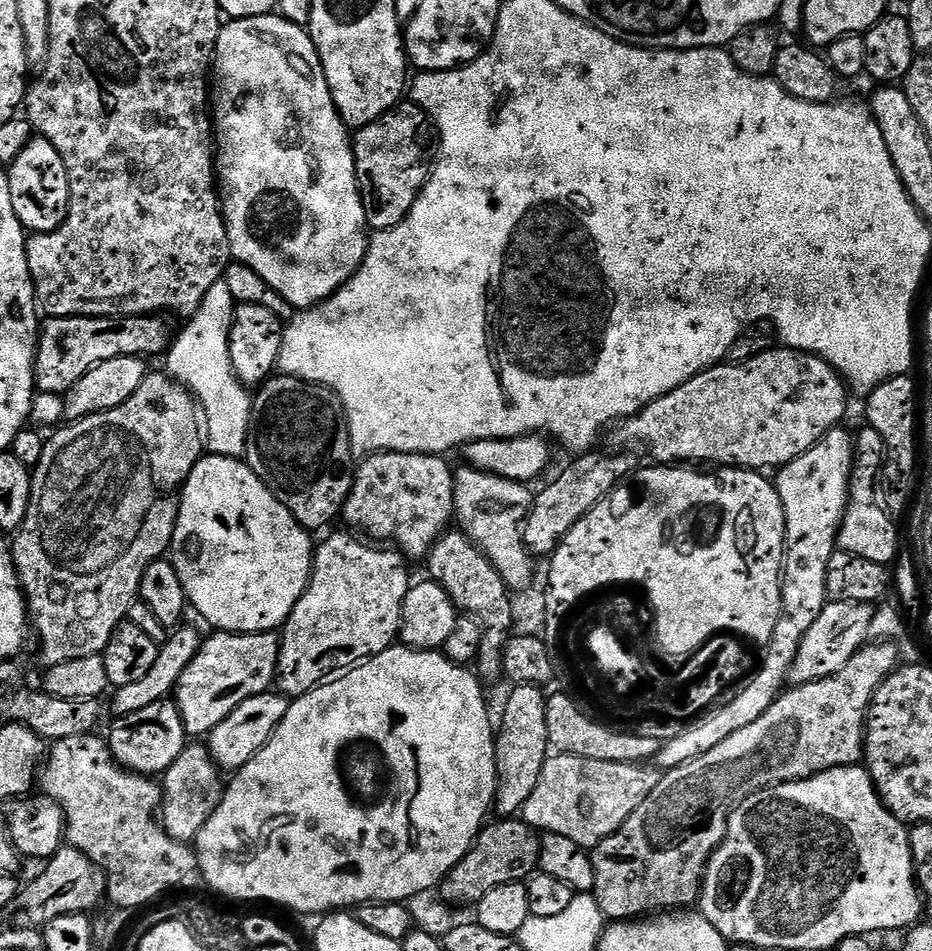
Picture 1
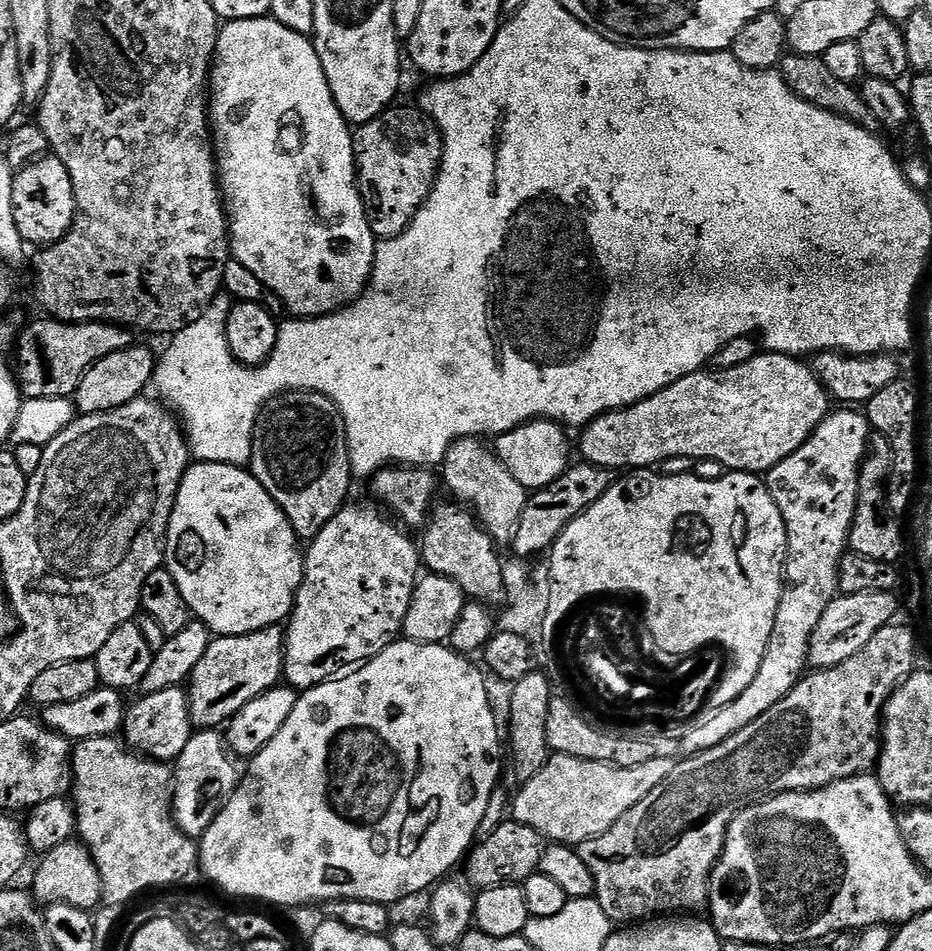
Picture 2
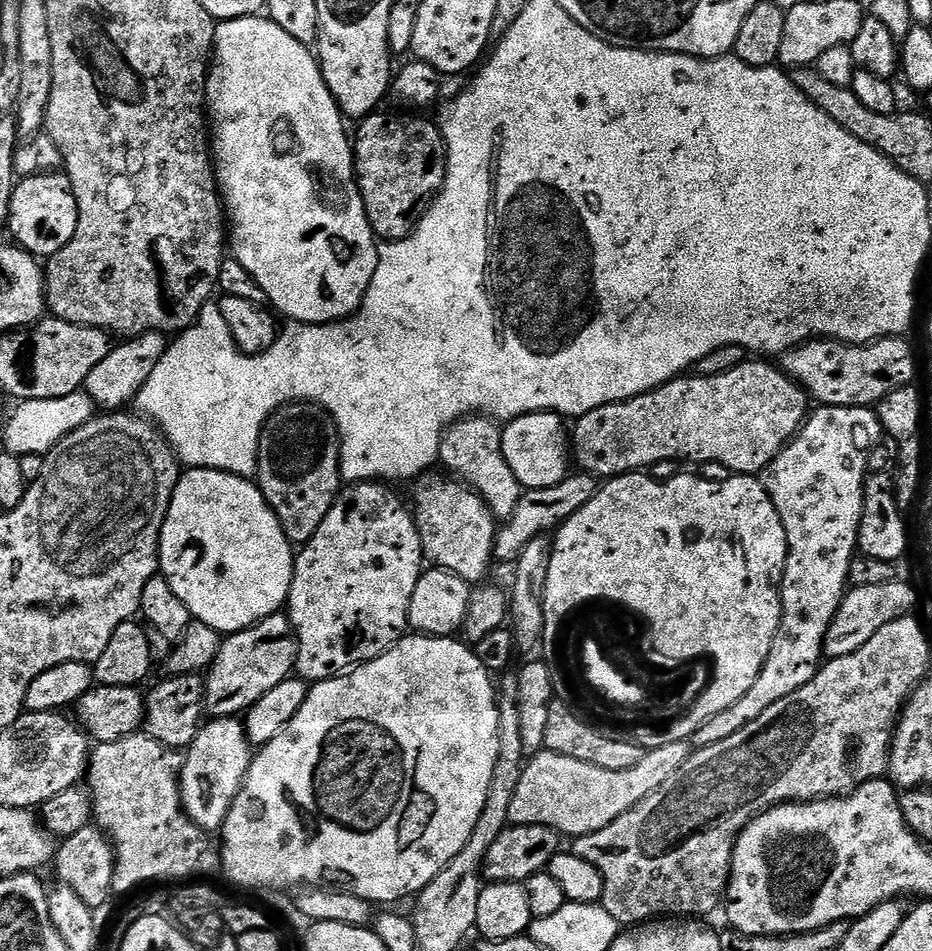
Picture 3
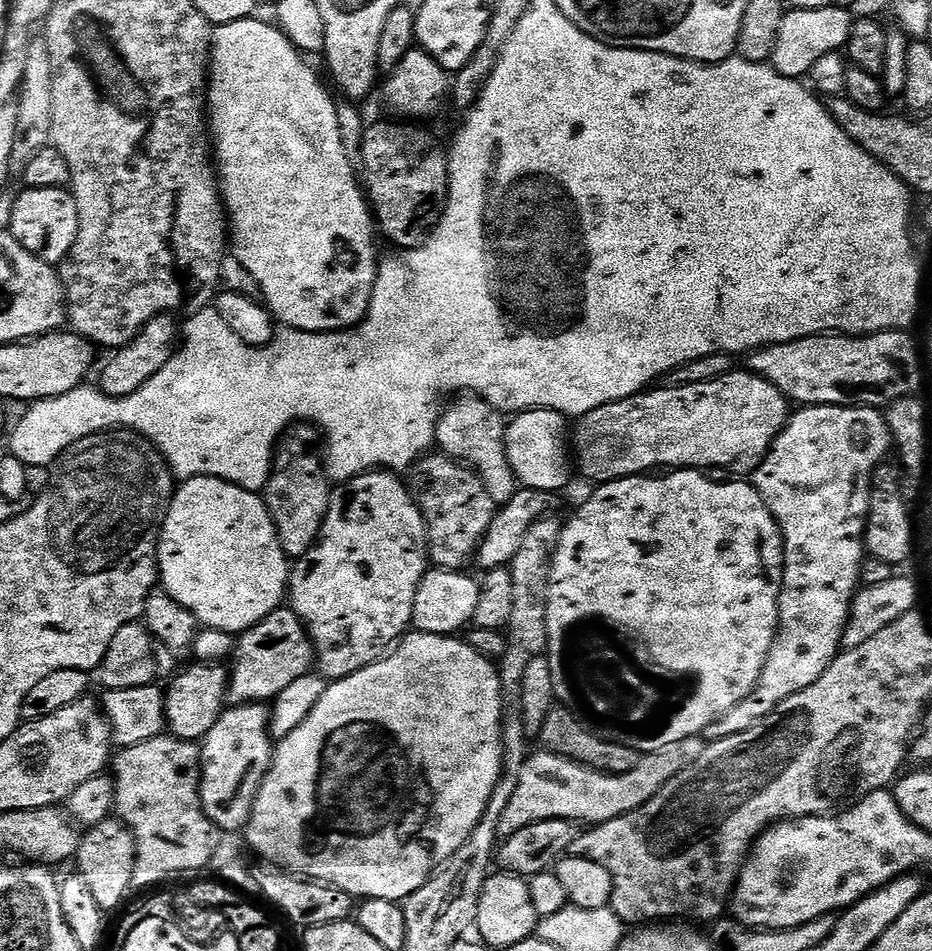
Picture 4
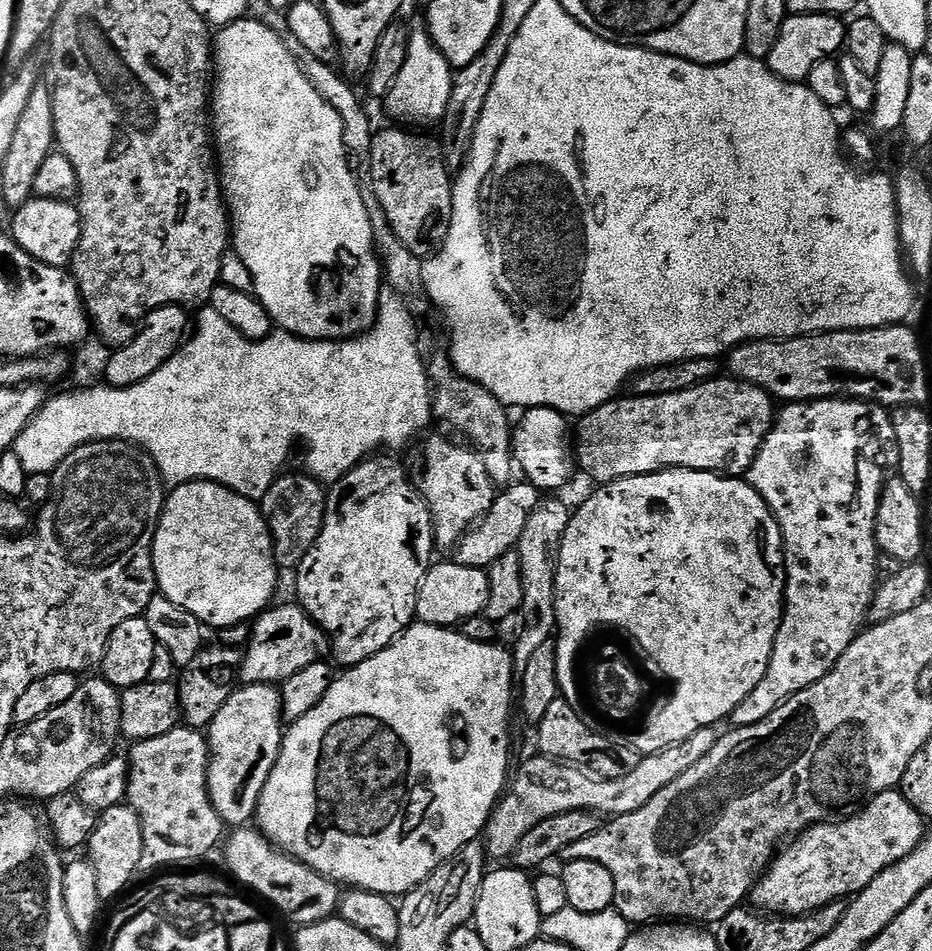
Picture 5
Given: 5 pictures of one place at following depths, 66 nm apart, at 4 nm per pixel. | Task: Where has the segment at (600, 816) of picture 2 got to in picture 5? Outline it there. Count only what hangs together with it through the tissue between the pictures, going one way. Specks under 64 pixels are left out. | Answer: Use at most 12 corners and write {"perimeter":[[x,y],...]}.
{"perimeter":[[703,728],[626,778],[535,758],[515,769],[482,833],[496,862],[538,822],[642,810],[720,740]]}

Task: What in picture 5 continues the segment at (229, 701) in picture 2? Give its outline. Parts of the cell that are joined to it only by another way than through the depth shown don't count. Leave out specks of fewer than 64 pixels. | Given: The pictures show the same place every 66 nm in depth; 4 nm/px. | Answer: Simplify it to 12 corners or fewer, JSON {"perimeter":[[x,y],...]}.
{"perimeter":[[299,603],[255,617],[241,685],[283,685],[326,637]]}

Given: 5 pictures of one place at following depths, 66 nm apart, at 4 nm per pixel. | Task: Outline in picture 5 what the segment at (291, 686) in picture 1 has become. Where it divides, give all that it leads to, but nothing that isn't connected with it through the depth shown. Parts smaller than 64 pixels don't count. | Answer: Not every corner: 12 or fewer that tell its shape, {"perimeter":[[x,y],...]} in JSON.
{"perimeter":[[376,454],[327,489],[295,599],[344,670],[413,624],[430,510]]}

